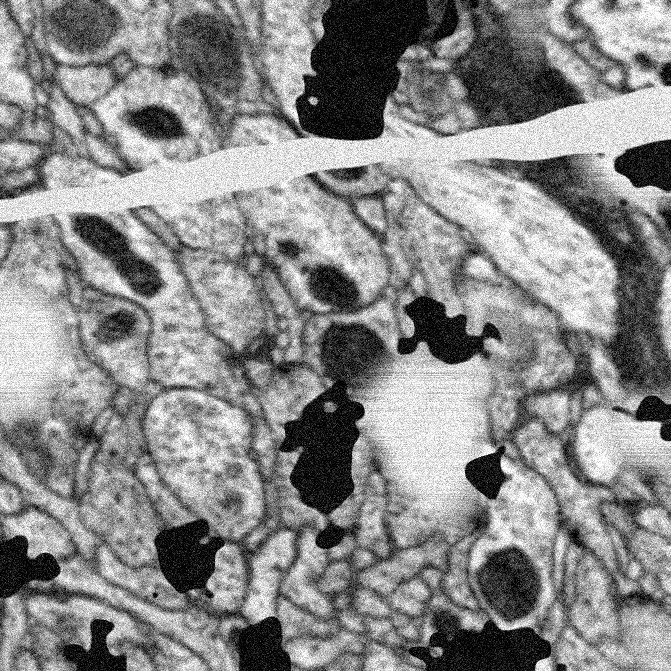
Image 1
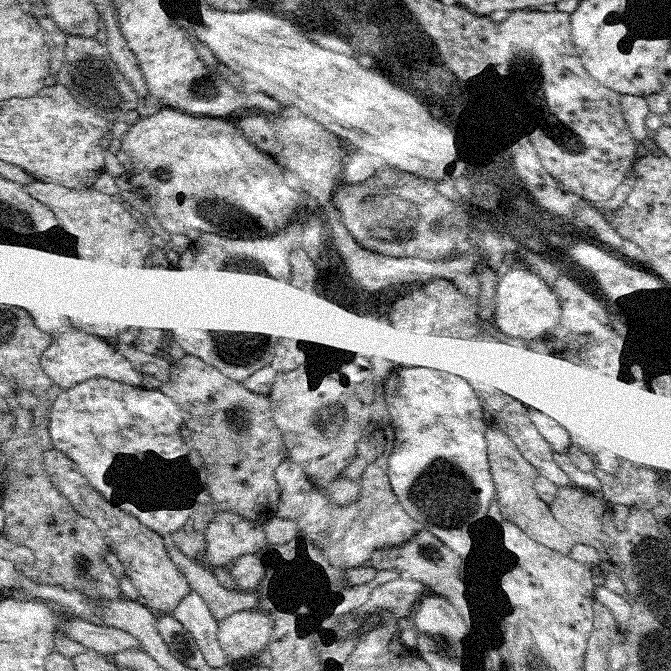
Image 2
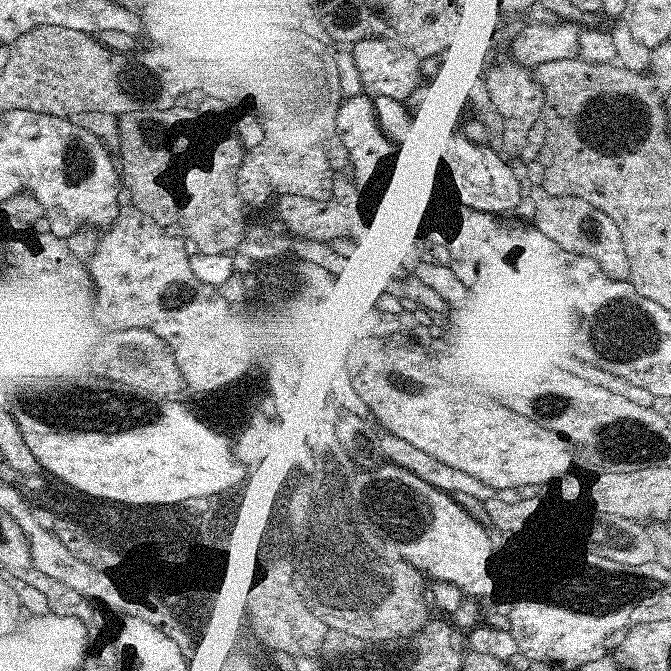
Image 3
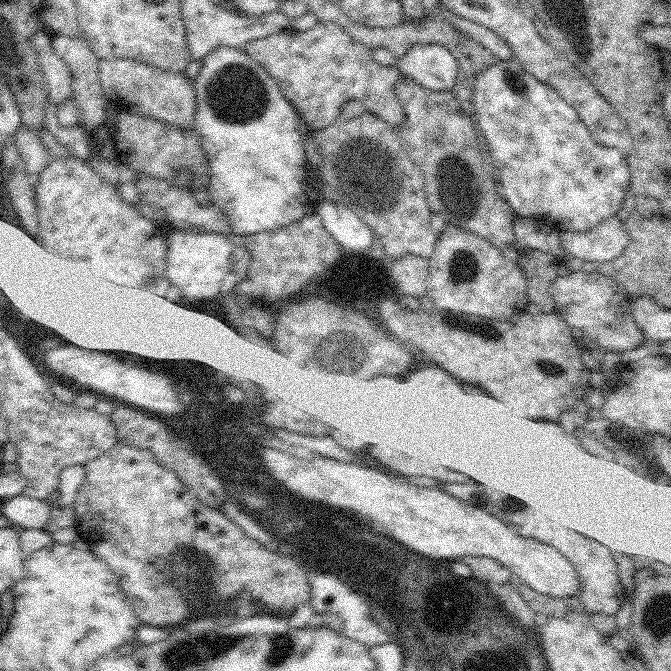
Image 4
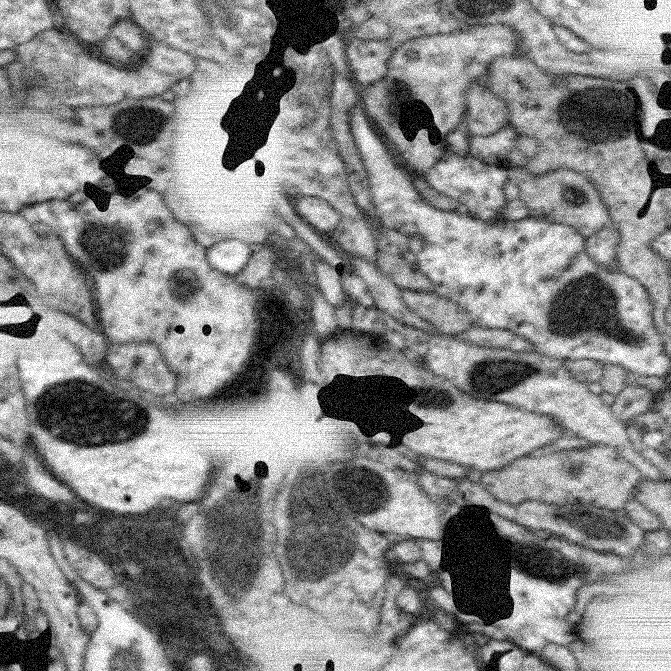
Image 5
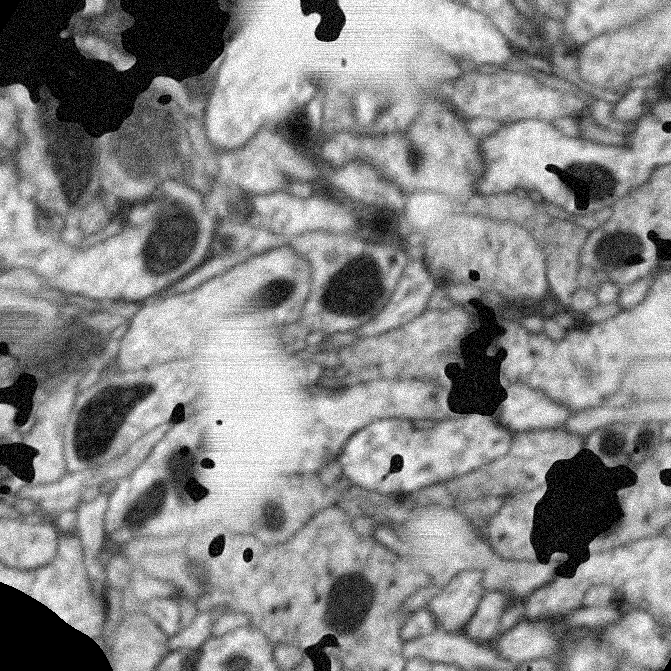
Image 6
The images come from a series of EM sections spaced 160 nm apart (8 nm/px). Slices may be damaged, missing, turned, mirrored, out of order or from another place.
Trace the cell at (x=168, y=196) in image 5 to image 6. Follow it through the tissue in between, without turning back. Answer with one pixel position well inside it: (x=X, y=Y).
(x=564, y=240)

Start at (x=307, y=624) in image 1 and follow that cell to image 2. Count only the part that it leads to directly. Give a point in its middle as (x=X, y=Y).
(x=220, y=601)

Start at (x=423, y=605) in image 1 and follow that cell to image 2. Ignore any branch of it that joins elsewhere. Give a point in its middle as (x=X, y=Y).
(x=355, y=530)

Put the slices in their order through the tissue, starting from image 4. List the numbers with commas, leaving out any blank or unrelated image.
4, 2, 1, 6, 3, 5

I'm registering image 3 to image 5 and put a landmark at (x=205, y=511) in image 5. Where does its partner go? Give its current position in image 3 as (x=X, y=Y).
(x=184, y=493)

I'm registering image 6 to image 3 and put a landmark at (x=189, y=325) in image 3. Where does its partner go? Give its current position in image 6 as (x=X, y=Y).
(x=400, y=140)

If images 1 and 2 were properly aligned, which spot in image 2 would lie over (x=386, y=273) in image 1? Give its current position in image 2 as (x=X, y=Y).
(x=292, y=206)

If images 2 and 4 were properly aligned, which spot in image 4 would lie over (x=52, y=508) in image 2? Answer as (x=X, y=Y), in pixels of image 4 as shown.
(x=589, y=67)

